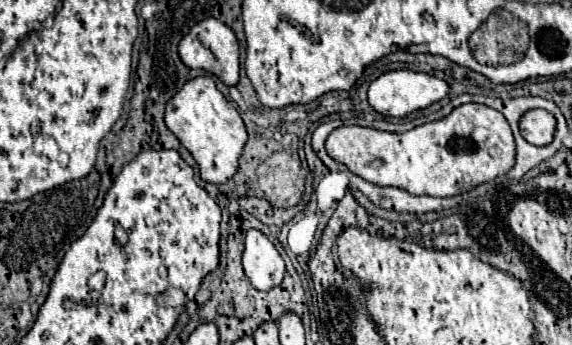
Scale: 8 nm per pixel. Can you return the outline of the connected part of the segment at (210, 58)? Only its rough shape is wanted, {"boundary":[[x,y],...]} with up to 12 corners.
{"boundary":[[218,19],[196,23],[178,53],[228,87],[238,83],[240,45]]}

